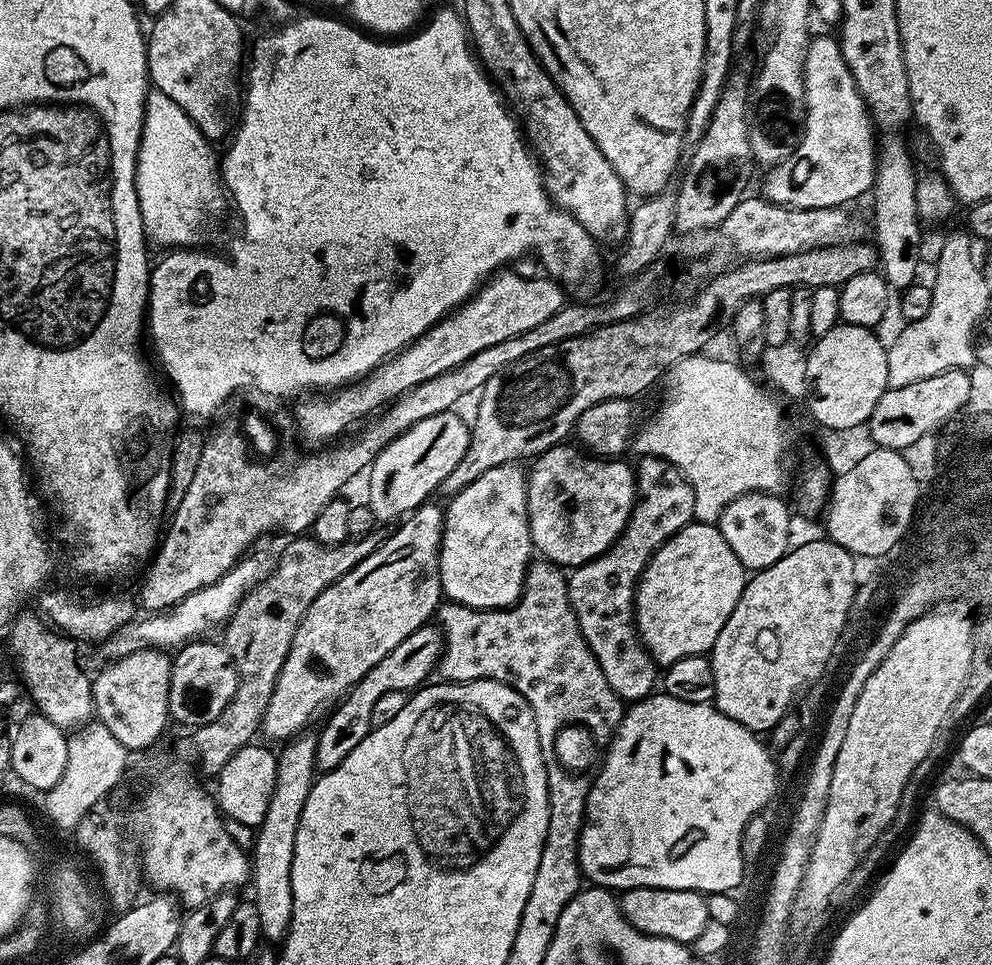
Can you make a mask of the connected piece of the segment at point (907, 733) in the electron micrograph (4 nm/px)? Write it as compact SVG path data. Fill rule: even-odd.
M929 610L923 616L919 616L911 626L902 634L902 638L898 638L898 642L894 642L894 646L890 650L890 654L886 654L886 658L878 666L878 670L874 670L874 674L870 674L870 678L866 678L866 686L862 686L862 694L858 694L857 705L854 706L854 714L850 714L850 726L846 726L846 738L842 738L842 750L838 750L838 758L834 762L834 778L830 778L830 794L826 802L826 810L822 814L822 822L816 831L816 837L812 839L812 853L808 859L806 866L806 874L800 883L798 893L799 899L804 900L804 904L808 910L820 910L825 907L823 905L831 898L832 895L841 891L841 885L858 866L860 859L870 850L875 840L888 826L891 820L898 813L899 800L902 798L903 787L914 773L915 767L930 754L931 744L938 740L942 729L936 725L936 680L940 680L940 694L938 694L938 702L948 702L950 698L957 700L955 690L961 686L961 681L965 680L966 672L970 670L972 660L972 648L974 638L972 638L972 624L960 612L936 612L937 610Z

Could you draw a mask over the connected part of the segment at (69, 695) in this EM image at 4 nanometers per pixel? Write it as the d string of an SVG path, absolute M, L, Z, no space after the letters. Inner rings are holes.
M21 611L12 621L6 641L19 672L17 675L42 716L65 732L80 728L93 719L95 704L91 677L78 664L79 645L28 611Z

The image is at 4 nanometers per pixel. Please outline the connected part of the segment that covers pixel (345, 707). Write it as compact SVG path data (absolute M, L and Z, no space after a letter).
M436 626L414 630L410 638L398 642L398 646L394 646L394 650L390 650L390 654L386 654L386 658L382 658L382 662L374 666L374 670L367 672L355 686L348 689L343 699L327 713L328 721L316 736L316 768L321 773L337 768L346 759L346 754L350 754L350 750L354 750L354 746L358 746L358 742L362 742L362 738L366 738L372 731L374 702L378 702L378 698L382 698L382 694L387 692L408 694L421 687L429 679L427 676L437 671L442 653L444 634Z

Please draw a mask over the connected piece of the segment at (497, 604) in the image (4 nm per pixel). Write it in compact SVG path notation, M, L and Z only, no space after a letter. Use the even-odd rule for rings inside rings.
M519 463L486 470L486 474L447 501L440 543L440 587L451 603L478 610L509 608L522 594L528 565L533 559L532 535L528 525L528 481L525 469Z

